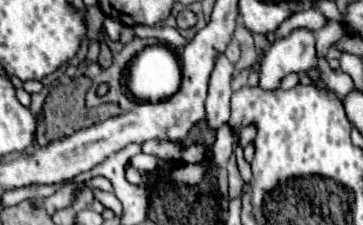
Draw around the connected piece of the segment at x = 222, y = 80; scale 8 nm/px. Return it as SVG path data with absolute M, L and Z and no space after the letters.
M218 53L210 75L210 87L208 87L208 99L206 99L206 119L210 129L218 129L222 123L230 119L232 73L234 73L234 65L230 65L224 53Z

